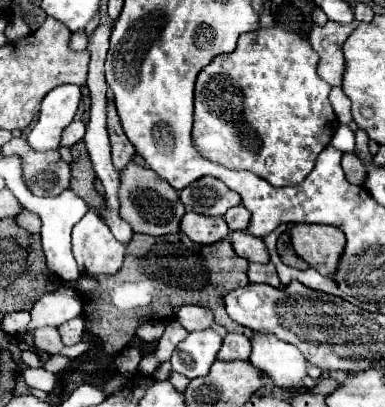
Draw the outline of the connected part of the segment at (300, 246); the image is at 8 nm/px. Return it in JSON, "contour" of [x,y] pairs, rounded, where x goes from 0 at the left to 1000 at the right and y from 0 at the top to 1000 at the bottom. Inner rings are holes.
{"contour":[[[769,550],[758,560],[758,604],[769,624],[836,678],[868,683],[899,604],[899,580],[888,565],[862,555]]]}

